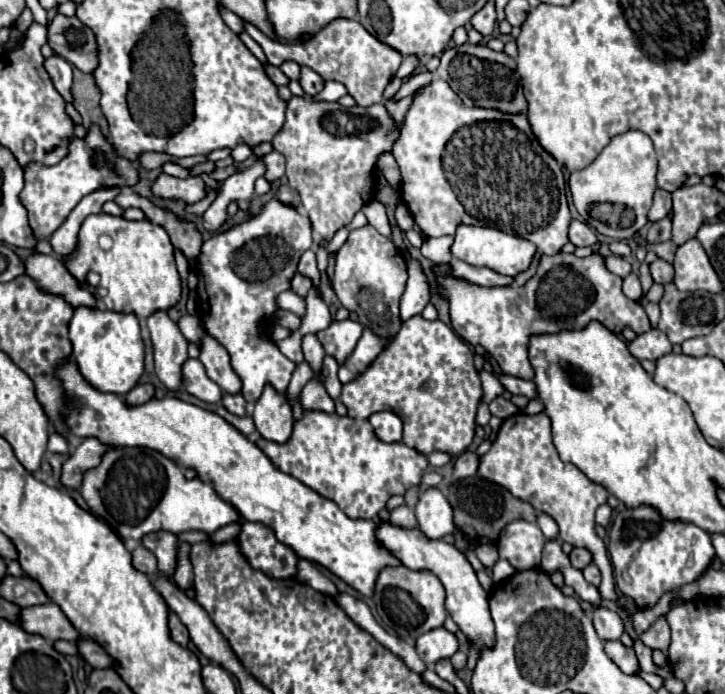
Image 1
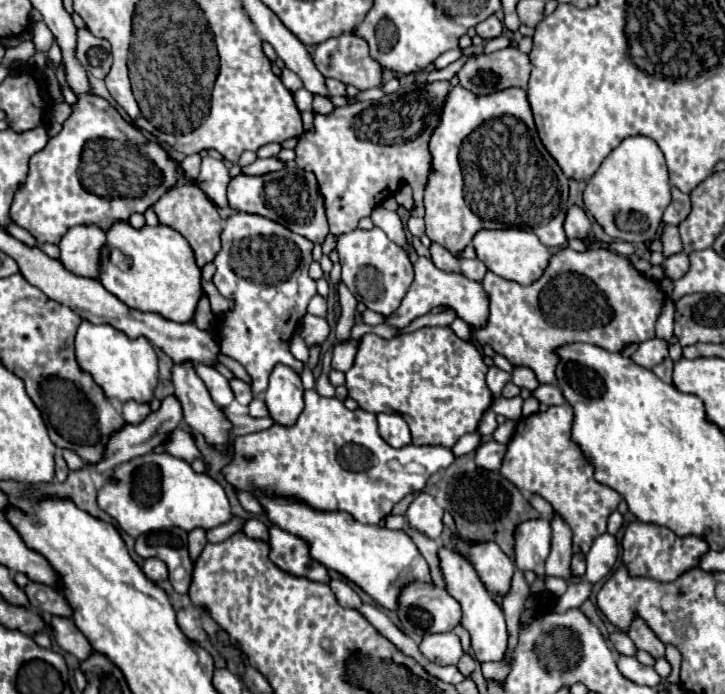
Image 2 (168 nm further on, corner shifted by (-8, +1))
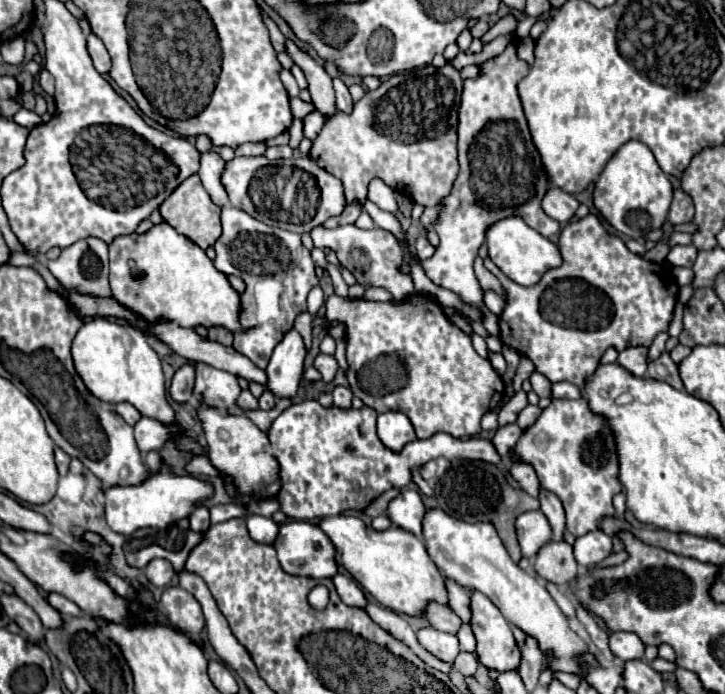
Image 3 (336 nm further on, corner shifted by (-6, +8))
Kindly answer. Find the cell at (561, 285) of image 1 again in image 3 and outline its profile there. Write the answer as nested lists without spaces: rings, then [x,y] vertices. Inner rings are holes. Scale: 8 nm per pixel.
[[[594,214],[566,224],[558,238],[558,250],[562,254],[562,266],[548,270],[542,280],[530,288],[512,282],[490,258],[484,258],[484,266],[502,282],[506,292],[506,306],[500,314],[500,340],[518,354],[528,356],[536,370],[550,382],[568,380],[576,386],[582,386],[584,380],[596,370],[600,360],[598,356],[602,356],[606,348],[616,346],[618,350],[624,350],[628,346],[650,346],[658,332],[668,330],[678,284],[670,270],[632,254],[620,238],[610,236]]]

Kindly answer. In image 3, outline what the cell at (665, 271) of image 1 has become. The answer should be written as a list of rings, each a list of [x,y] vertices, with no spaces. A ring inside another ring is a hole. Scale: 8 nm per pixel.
[[[674,246],[674,248],[670,248],[666,260],[672,266],[686,266],[686,268],[690,268],[694,264],[694,260],[696,260],[696,252],[698,250],[694,246]]]

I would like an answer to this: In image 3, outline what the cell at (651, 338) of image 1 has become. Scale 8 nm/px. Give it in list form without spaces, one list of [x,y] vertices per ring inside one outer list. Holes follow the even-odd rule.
[[[630,346],[630,348],[622,350],[618,356],[618,364],[624,366],[634,376],[644,376],[646,364],[648,364],[648,348],[646,346]]]

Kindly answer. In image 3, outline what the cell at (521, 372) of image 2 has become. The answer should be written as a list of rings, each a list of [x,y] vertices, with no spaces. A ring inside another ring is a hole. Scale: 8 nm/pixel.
[[[532,372],[530,374],[530,382],[532,382],[532,390],[540,396],[540,398],[550,398],[550,380],[546,380],[546,376],[542,376],[540,372]]]

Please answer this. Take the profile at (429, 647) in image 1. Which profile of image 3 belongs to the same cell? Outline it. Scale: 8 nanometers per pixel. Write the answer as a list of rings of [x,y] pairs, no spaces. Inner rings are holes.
[[[422,628],[418,632],[418,642],[436,658],[444,660],[444,662],[454,662],[454,658],[458,656],[460,648],[458,648],[458,638],[454,634],[448,632],[438,632],[436,628]]]

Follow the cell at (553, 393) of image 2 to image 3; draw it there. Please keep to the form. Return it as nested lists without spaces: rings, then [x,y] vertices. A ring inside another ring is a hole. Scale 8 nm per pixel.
[[[570,382],[552,384],[552,398],[580,398],[580,396],[582,396],[580,388]]]

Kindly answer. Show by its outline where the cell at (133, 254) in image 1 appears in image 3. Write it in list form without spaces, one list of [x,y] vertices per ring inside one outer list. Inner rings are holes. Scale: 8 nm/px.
[[[160,222],[144,234],[116,236],[110,244],[110,288],[112,296],[144,316],[146,320],[166,318],[180,326],[196,328],[198,324],[224,326],[232,332],[244,330],[240,324],[240,296],[230,286],[228,278],[218,272],[204,250],[190,238],[176,232],[170,224]],[[128,258],[136,260],[134,268],[128,268]]]

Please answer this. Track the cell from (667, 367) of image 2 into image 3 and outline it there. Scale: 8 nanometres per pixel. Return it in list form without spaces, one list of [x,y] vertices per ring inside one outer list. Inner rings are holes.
[[[662,352],[656,360],[652,360],[648,364],[646,376],[656,378],[656,380],[662,380],[662,382],[668,382],[670,386],[674,386],[678,390],[684,390],[684,384],[682,384],[680,376],[678,376],[678,366],[674,364],[674,360],[670,360],[670,354],[668,352]]]

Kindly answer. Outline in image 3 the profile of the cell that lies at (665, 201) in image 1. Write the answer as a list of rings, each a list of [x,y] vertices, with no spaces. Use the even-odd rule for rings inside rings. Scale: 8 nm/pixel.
[[[674,190],[672,206],[668,212],[668,222],[670,224],[684,224],[684,222],[690,222],[692,216],[694,216],[694,204],[692,204],[690,196],[684,190]]]

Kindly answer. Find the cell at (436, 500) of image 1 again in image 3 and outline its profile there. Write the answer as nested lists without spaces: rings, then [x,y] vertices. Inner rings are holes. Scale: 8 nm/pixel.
[[[410,488],[400,492],[388,506],[388,516],[392,524],[416,534],[422,538],[422,516],[426,514],[426,506],[418,490]]]

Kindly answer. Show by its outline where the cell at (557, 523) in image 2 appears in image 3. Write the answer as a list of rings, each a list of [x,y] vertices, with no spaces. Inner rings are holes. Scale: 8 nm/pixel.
[[[540,490],[540,510],[544,512],[544,516],[548,518],[550,526],[552,526],[552,540],[564,540],[564,532],[566,532],[566,516],[564,516],[564,508],[562,502],[558,500],[558,496],[554,496],[552,492]]]

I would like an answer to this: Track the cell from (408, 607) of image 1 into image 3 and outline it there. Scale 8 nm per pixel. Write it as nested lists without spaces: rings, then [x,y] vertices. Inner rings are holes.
[[[436,600],[426,604],[426,608],[422,612],[422,618],[426,618],[432,628],[442,630],[442,632],[450,632],[450,634],[456,634],[460,624],[462,624],[460,616],[450,606],[438,604]]]

